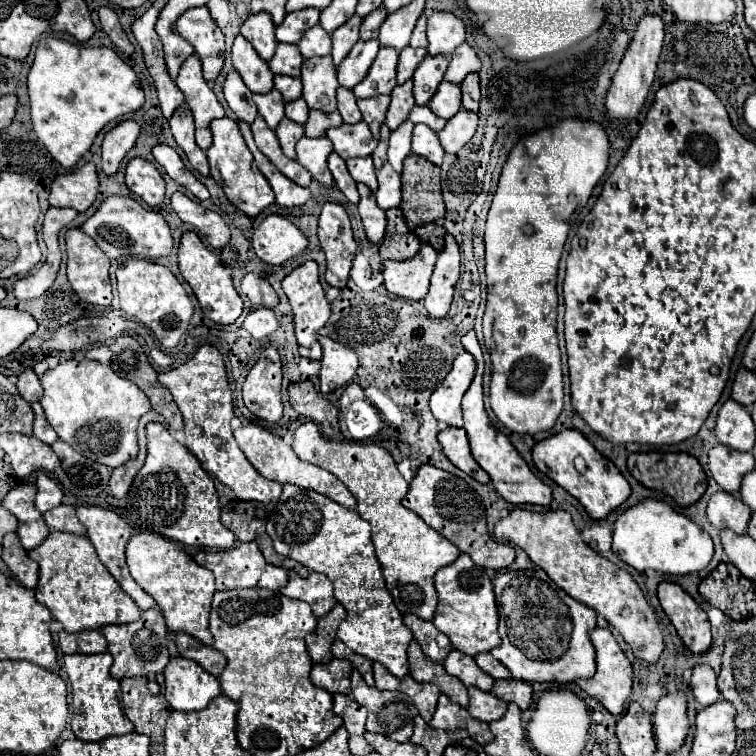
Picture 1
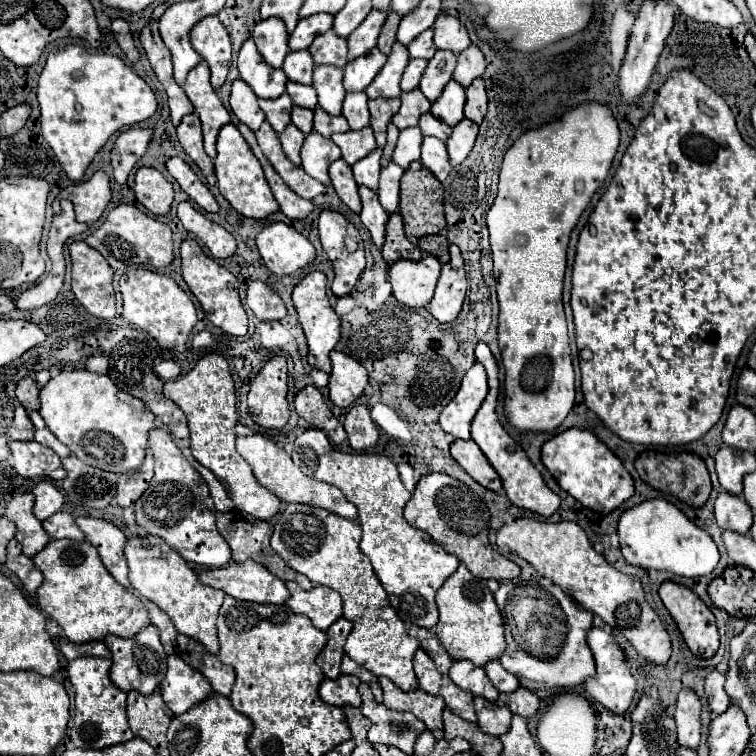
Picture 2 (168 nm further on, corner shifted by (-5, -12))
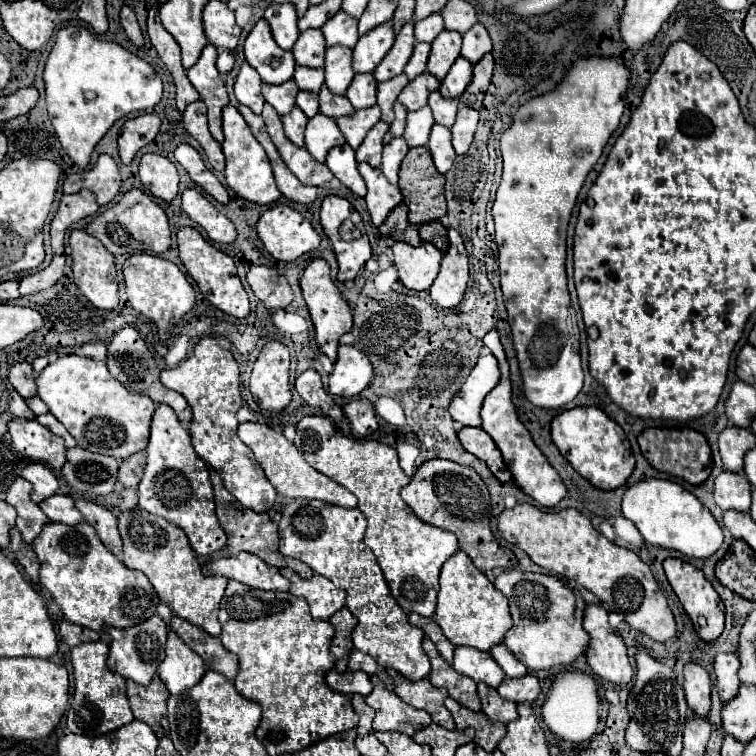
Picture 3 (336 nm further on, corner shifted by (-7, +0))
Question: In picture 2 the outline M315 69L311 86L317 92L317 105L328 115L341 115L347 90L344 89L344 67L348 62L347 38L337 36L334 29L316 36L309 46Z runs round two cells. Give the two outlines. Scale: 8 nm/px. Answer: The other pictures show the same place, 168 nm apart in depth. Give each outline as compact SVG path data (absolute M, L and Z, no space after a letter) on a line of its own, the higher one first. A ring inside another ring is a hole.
M334 29L328 30L316 36L309 46L315 66L331 65L344 69L348 62L347 38L337 36Z
M331 65L315 66L311 86L317 92L317 105L328 115L341 115L342 105L347 90L343 85L344 70Z

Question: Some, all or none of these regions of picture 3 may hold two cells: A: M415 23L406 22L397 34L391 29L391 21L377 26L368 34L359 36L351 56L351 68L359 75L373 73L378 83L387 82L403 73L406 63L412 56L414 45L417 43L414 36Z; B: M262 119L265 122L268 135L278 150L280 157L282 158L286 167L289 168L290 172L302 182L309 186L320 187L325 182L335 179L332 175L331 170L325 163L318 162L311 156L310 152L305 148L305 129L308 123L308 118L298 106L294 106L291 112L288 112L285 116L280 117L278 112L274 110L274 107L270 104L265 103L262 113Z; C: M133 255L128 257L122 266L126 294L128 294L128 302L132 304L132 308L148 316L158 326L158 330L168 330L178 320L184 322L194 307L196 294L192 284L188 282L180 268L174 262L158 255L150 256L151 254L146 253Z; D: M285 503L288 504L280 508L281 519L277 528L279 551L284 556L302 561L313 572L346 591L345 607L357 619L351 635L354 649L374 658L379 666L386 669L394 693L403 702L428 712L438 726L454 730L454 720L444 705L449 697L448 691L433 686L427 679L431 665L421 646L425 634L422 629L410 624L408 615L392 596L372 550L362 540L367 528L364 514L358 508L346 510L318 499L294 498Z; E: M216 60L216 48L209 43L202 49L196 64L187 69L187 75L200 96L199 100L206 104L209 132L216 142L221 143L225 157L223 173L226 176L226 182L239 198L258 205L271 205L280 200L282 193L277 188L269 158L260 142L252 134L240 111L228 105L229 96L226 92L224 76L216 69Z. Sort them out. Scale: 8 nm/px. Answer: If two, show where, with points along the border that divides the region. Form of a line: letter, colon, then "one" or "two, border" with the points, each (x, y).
A: two, border (396, 34), (392, 45), (375, 67), (373, 73)
B: two, border (281, 117), (282, 129), (285, 135), (296, 145), (304, 147)
C: one
D: two, border (386, 669), (393, 668), (412, 680), (426, 678)
E: two, border (227, 104), (221, 112), (222, 143)

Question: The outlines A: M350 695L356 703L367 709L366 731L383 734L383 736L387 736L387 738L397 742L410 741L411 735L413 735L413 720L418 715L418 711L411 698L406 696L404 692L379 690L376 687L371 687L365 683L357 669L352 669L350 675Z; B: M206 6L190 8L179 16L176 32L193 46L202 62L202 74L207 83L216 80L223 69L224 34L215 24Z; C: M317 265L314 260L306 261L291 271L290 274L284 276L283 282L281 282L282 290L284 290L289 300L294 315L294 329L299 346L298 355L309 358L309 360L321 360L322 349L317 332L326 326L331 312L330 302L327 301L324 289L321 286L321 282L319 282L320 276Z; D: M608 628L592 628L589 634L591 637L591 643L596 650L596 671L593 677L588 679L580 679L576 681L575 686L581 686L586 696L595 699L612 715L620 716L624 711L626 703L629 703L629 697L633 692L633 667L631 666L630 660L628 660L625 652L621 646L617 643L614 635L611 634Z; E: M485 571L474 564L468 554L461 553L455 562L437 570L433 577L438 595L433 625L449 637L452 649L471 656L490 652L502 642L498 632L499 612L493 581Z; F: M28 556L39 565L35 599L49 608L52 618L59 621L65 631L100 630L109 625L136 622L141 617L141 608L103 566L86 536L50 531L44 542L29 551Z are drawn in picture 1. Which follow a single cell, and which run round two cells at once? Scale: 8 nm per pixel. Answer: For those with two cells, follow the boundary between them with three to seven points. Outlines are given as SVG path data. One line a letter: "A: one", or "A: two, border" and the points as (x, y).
A: one
B: one
C: one
D: one
E: one
F: one

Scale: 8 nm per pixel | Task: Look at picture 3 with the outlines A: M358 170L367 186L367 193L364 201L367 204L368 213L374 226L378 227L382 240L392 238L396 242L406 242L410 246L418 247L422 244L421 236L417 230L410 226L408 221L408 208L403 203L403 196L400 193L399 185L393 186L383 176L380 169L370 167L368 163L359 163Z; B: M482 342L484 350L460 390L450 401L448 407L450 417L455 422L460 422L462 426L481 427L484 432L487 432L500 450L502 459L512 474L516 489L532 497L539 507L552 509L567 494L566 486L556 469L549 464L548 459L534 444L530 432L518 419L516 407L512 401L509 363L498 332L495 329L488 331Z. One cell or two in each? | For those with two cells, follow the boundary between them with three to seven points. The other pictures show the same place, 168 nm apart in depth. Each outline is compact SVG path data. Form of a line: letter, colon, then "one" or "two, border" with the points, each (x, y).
A: two, border (402, 203), (399, 202), (378, 227)
B: two, border (484, 350), (488, 350), (494, 356), (499, 379), (483, 397), (479, 411), (481, 426)

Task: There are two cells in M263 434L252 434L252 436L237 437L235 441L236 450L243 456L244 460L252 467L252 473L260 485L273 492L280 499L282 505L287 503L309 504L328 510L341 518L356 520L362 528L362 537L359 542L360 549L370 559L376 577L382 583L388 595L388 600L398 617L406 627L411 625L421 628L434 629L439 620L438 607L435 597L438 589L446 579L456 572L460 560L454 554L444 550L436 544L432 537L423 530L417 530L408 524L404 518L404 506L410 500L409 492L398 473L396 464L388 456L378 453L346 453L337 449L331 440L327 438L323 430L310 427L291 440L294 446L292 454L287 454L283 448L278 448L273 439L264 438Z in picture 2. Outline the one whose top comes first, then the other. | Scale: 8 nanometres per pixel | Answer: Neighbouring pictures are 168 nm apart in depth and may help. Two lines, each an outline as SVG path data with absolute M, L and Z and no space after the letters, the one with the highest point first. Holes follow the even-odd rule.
M314 427L296 434L295 437L296 439L292 438L291 440L294 450L292 450L292 454L289 454L294 464L306 476L339 488L345 498L358 509L358 522L362 528L362 537L359 542L360 549L370 559L376 577L382 583L382 588L387 592L388 600L392 608L398 613L398 617L408 628L415 625L421 628L434 629L439 620L438 607L435 604L438 589L442 587L442 584L451 574L456 572L461 562L454 554L450 554L442 546L436 544L432 537L424 533L423 530L417 530L410 526L404 518L404 506L410 500L411 492L404 486L396 464L388 456L378 453L355 452L347 454L341 452L331 443L323 430Z
M252 434L252 436L237 437L235 441L236 450L243 456L244 460L252 467L252 473L260 485L273 492L280 499L282 505L287 503L309 504L328 510L341 518L356 520L358 509L352 502L345 498L342 491L327 482L320 482L303 474L302 470L294 464L290 455L284 447L278 448L273 439L264 438L263 434Z

